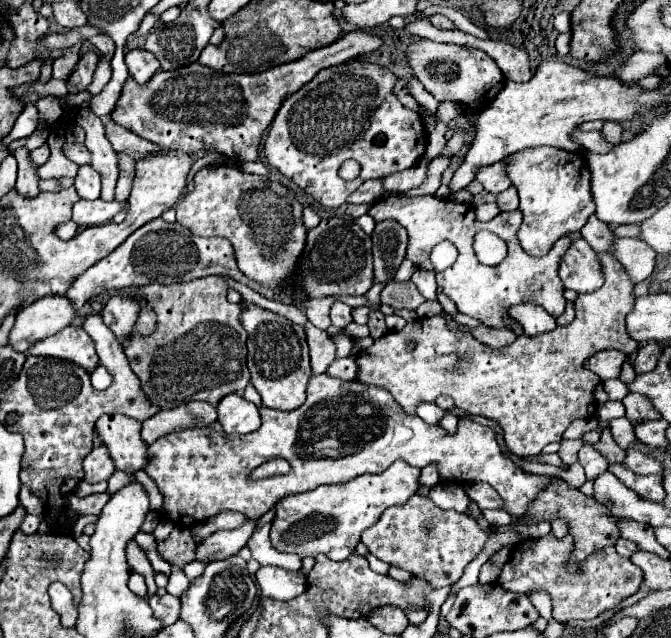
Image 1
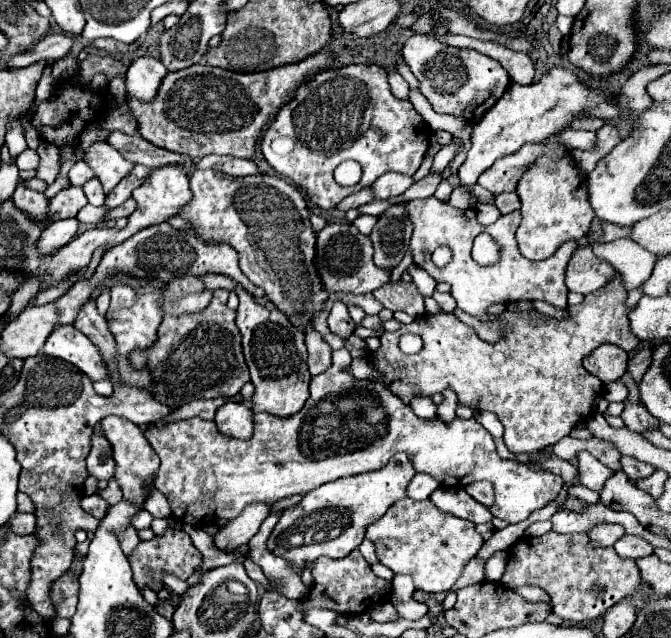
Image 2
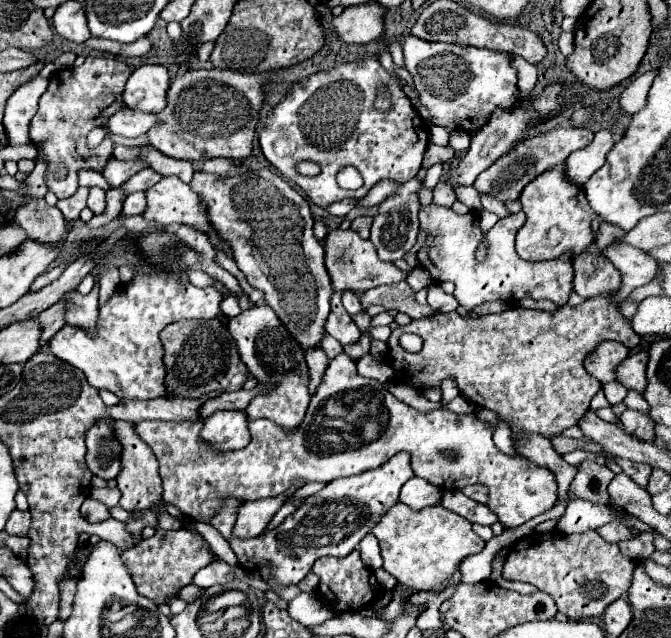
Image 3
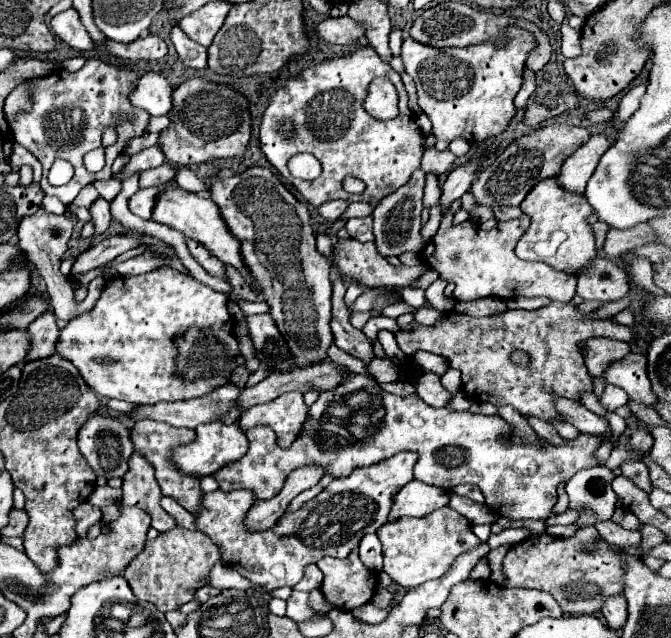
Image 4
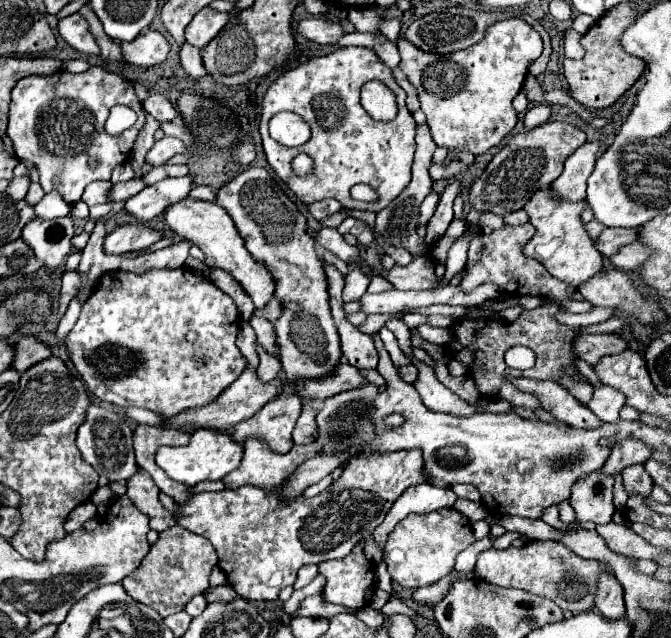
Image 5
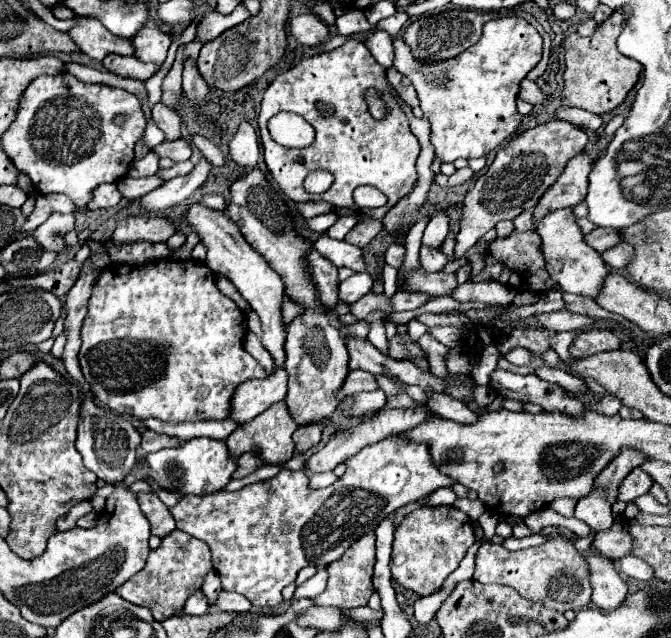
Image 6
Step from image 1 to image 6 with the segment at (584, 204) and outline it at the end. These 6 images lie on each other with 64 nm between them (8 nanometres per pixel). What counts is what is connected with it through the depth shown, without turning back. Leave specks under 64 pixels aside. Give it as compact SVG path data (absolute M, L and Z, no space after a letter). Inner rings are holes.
M572 208L550 212L544 220L536 222L536 230L542 236L542 250L544 250L548 274L560 286L560 290L596 300L598 292L602 292L602 284L608 274L608 268L602 262L600 254L584 242L584 234L576 224L576 216L572 214Z

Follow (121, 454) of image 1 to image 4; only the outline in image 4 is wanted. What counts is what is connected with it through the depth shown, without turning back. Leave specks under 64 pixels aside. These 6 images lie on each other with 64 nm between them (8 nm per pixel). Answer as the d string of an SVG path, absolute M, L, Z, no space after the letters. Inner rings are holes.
M134 454L128 464L130 470L126 472L122 484L122 504L146 510L152 518L152 528L156 528L158 532L172 530L176 522L160 506L162 492L154 478L154 468L140 454Z

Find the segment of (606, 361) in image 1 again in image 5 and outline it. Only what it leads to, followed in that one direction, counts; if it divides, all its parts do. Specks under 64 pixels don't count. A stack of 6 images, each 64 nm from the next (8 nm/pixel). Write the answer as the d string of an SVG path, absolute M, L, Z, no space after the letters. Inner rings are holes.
M584 334L578 336L572 344L572 352L590 366L606 354L620 354L624 350L626 342L616 334Z

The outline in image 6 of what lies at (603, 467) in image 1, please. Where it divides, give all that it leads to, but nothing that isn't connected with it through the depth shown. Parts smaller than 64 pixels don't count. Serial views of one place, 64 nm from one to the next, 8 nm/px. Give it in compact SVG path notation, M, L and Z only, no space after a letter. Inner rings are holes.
M594 490L592 494L588 494L586 498L580 498L576 502L576 512L574 516L582 522L586 522L592 532L602 532L608 530L614 524L614 516L612 516L612 506L604 500L604 492L602 490Z

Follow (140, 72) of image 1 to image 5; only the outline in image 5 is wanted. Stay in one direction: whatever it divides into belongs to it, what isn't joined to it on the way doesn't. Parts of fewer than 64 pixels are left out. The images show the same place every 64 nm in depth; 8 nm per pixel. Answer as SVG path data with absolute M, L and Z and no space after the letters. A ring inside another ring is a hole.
M150 90L150 96L148 96L148 100L144 102L144 106L146 106L146 112L150 112L160 124L172 122L172 120L178 118L178 112L174 110L174 106L172 106L160 92Z

